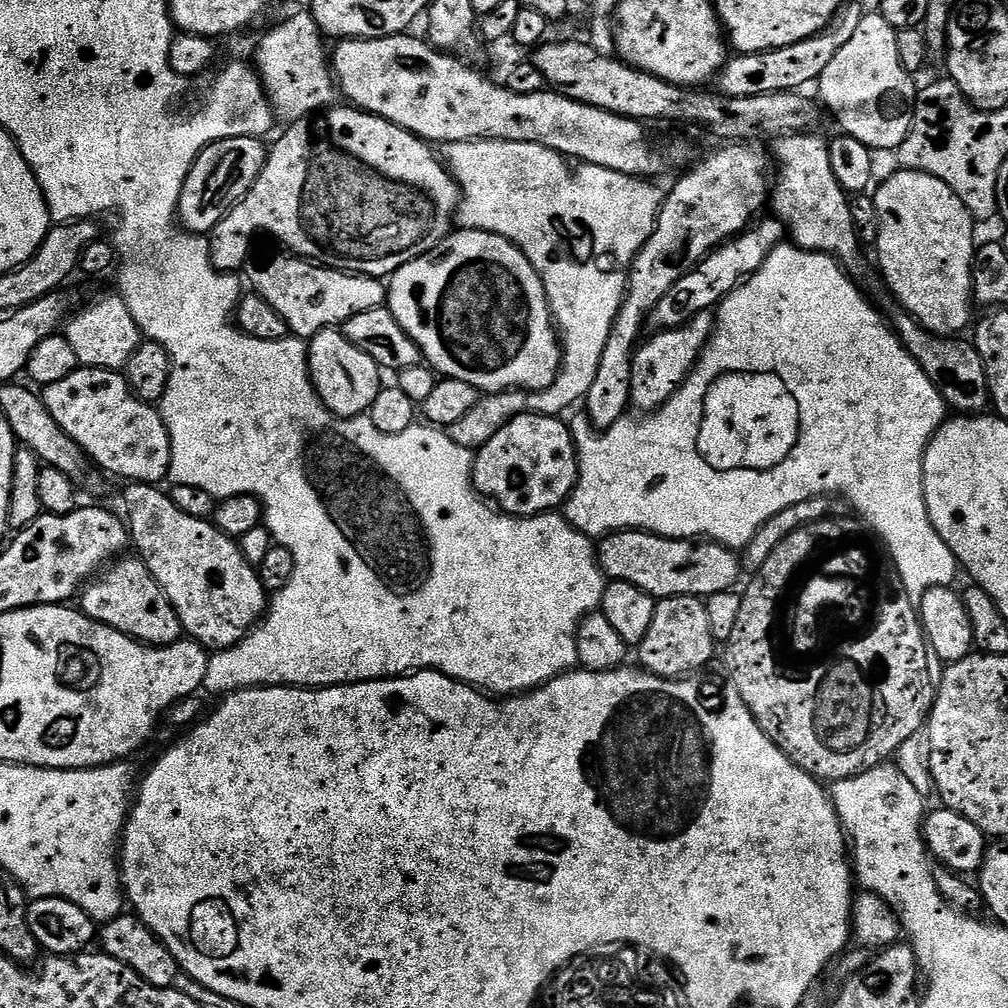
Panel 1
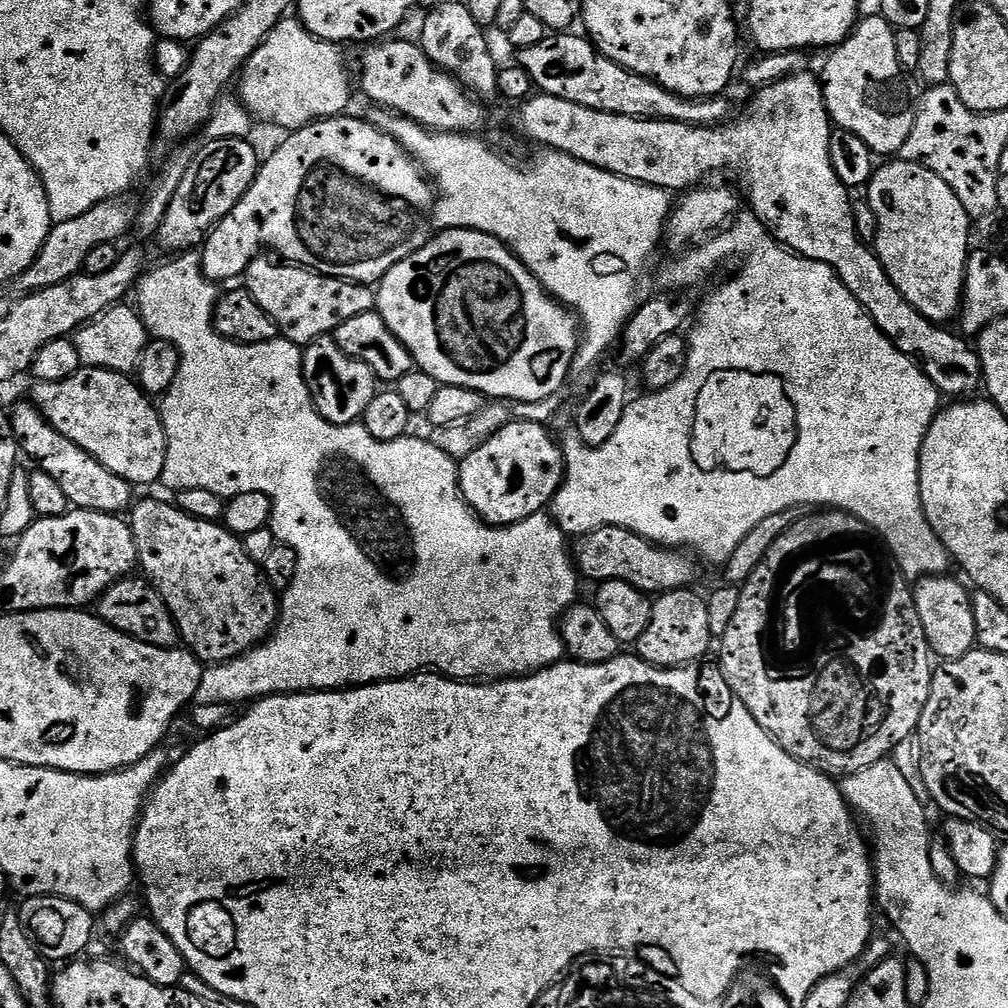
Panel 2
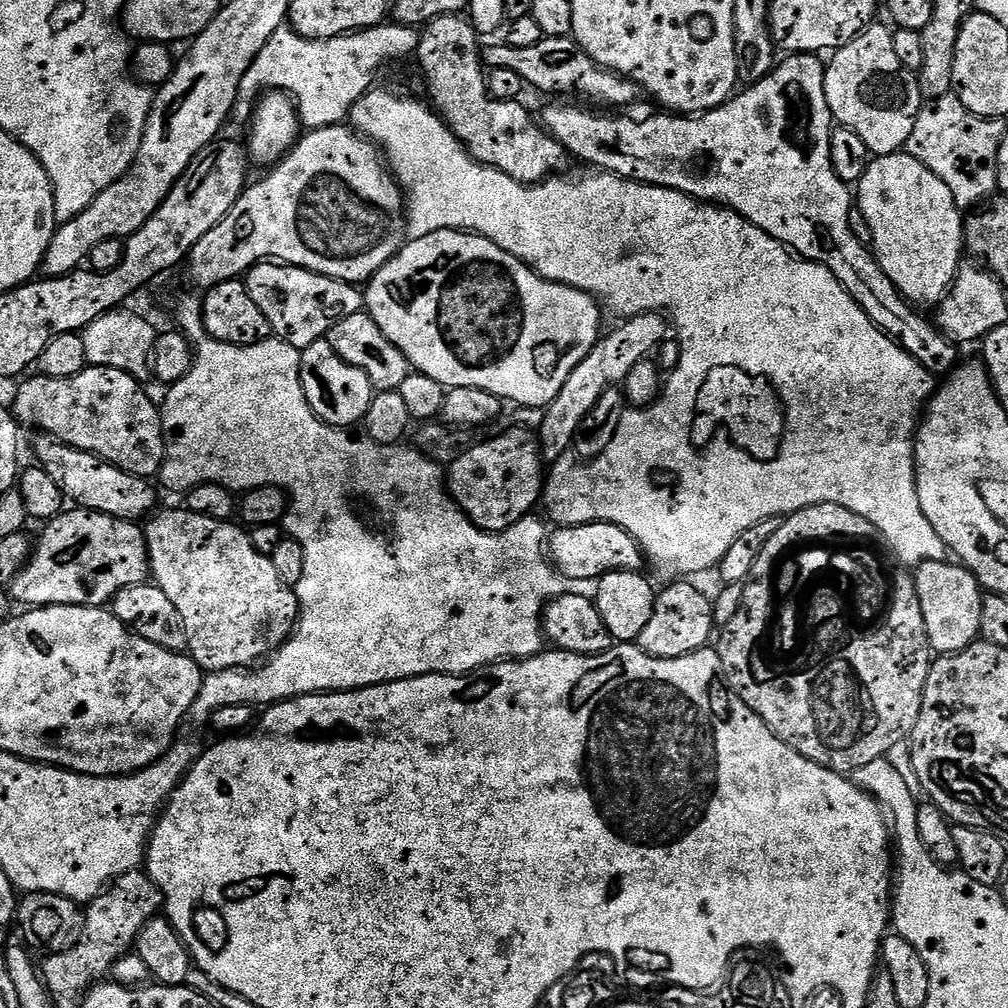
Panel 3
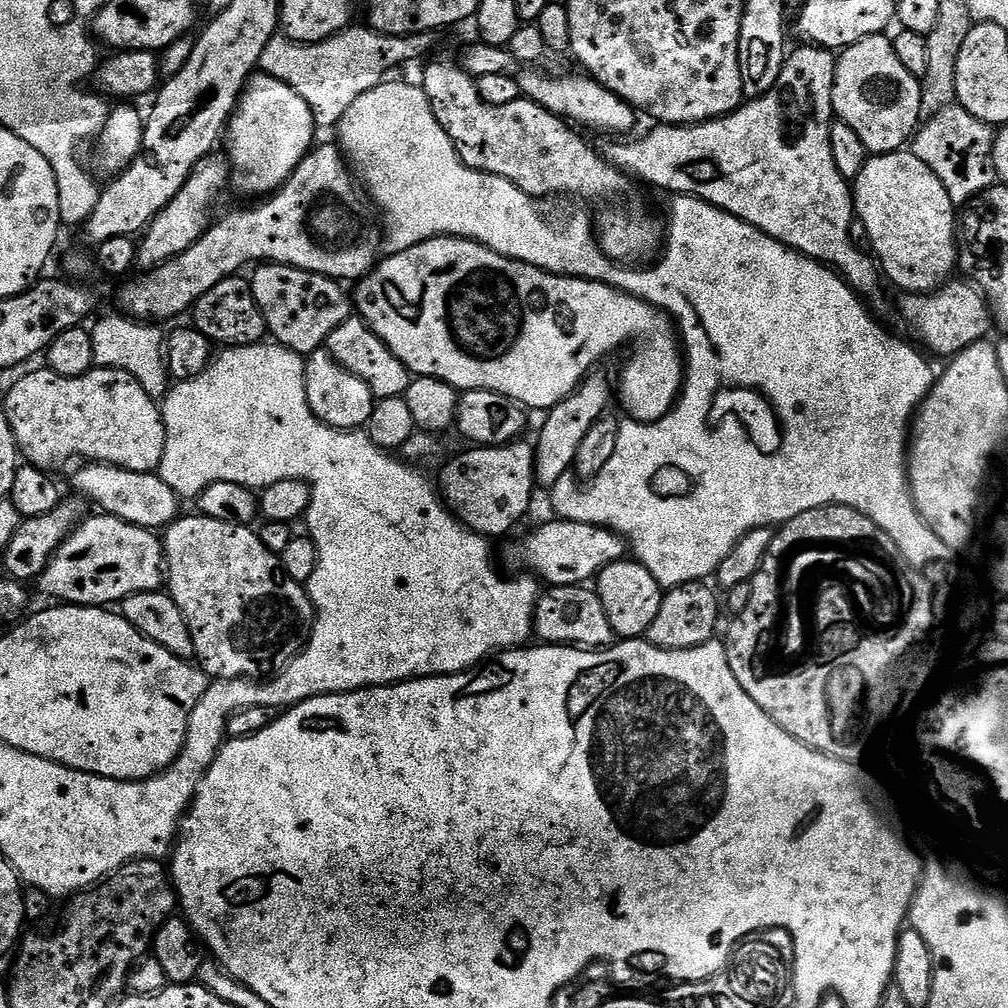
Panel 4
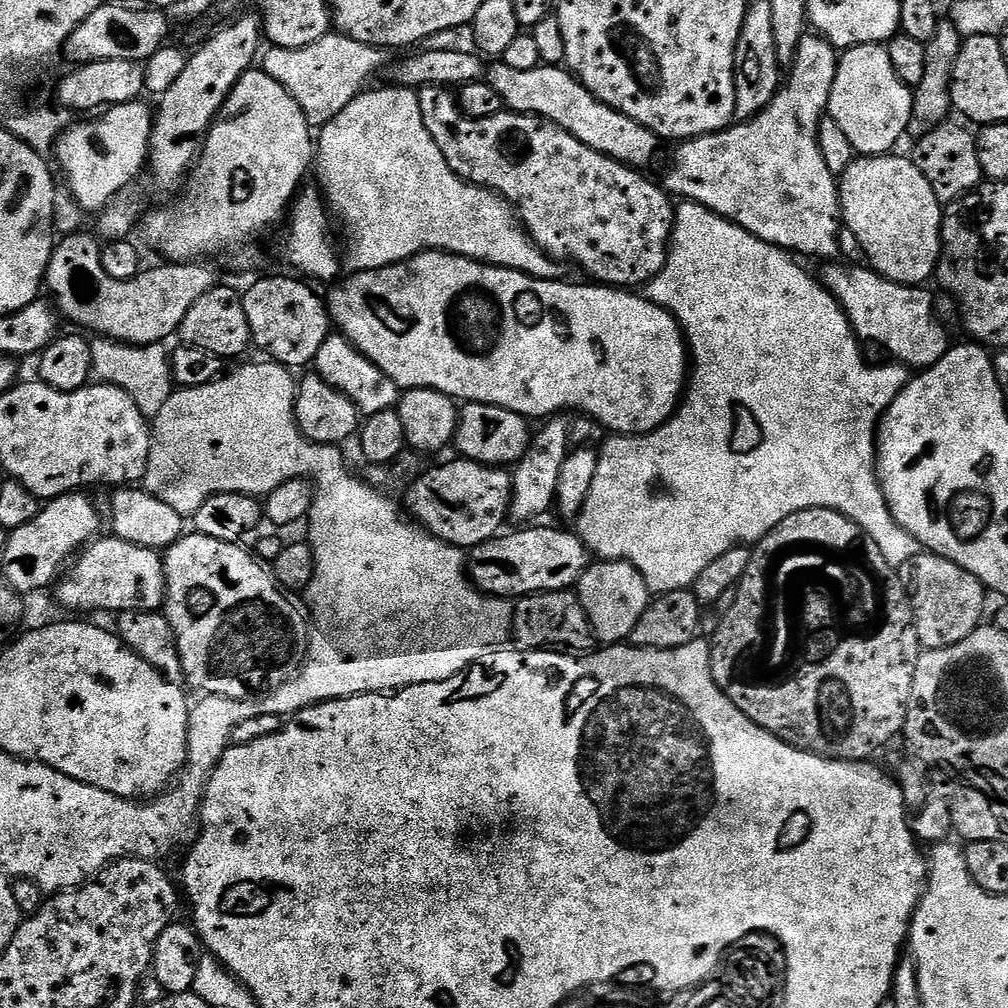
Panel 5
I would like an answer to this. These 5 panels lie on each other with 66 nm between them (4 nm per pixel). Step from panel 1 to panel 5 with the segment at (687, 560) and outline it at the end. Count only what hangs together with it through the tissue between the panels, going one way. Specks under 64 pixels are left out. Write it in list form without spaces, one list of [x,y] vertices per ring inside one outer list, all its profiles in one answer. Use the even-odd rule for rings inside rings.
[[[520,526],[517,532],[505,531],[471,549],[470,572],[477,585],[493,584],[496,590],[513,588],[517,597],[523,598],[533,592],[568,590],[581,583],[590,567],[590,548],[584,536],[568,528],[532,527],[536,526]]]

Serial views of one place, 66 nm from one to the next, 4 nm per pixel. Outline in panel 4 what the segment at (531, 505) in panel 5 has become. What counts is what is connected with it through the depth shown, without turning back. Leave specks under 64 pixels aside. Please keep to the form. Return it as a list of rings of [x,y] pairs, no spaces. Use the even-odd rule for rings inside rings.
[[[600,370],[593,371],[585,376],[583,384],[571,392],[562,402],[558,402],[553,408],[547,409],[544,425],[540,428],[540,437],[534,440],[536,453],[536,482],[537,485],[551,486],[556,484],[558,478],[564,476],[576,463],[578,454],[578,442],[586,438],[590,426],[595,420],[599,420],[608,399],[614,396],[614,388],[608,385],[606,377]]]

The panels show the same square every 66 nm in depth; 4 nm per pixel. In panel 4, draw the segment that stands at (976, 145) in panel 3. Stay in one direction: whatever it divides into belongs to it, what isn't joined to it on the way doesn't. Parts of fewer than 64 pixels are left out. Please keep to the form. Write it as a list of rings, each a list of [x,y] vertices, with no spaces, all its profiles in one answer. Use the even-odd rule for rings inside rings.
[[[955,104],[944,107],[917,129],[910,150],[938,176],[952,204],[963,206],[997,181],[993,162],[994,136],[991,125],[974,118],[964,107]]]

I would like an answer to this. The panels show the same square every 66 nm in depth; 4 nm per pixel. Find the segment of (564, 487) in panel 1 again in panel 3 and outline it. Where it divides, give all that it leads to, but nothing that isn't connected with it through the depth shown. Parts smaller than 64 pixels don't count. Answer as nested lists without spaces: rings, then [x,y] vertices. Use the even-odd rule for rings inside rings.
[[[519,431],[504,432],[493,440],[484,440],[481,444],[473,443],[446,472],[446,487],[449,496],[468,515],[472,523],[479,526],[484,532],[505,532],[514,527],[519,520],[524,519],[533,511],[532,507],[539,505],[542,500],[546,468],[544,470],[541,453],[537,445],[519,436]]]

